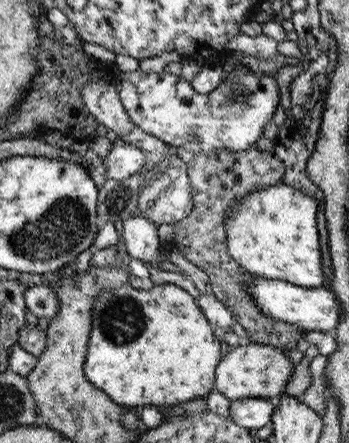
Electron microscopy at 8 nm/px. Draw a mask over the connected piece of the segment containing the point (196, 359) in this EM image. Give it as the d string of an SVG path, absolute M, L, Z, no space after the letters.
M172 283L151 285L150 290L124 285L100 291L99 298L92 305L95 308L92 310L92 332L85 371L87 379L106 392L112 401L132 408L154 405L162 409L206 398L206 394L214 388L214 370L222 360L222 346L212 334L207 316L200 312L186 290Z

